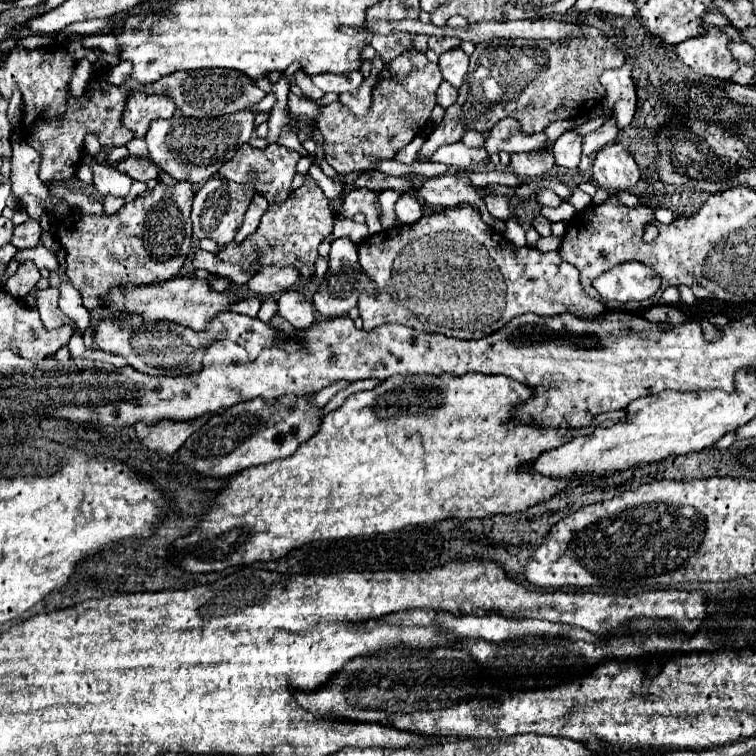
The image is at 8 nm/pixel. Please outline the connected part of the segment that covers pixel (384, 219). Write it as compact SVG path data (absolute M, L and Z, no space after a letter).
M395 190L389 192L389 198L379 198L381 204L381 224L383 228L395 226L395 202L399 200L399 194Z

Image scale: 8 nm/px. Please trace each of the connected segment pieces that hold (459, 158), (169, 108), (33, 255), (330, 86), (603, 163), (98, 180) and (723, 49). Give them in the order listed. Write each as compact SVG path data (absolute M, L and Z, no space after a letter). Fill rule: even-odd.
M457 142L457 144L441 146L441 150L433 154L431 162L443 162L457 170L471 170L485 158L487 158L487 152L483 148L467 148L463 142Z
M131 94L125 106L125 126L133 132L135 138L145 138L153 120L171 118L175 112L173 100L167 96L147 96L147 94Z
M43 244L35 246L35 250L23 250L23 252L17 252L15 254L15 260L21 264L21 262L35 262L35 266L39 270L57 270L57 260L55 260L55 254L51 254L51 250L47 250Z
M353 72L353 74L317 74L311 78L319 88L323 88L325 92L333 92L333 94L343 94L343 92L357 92L359 86L363 84L363 74L361 72Z
M607 144L597 152L593 162L593 182L609 192L621 192L635 186L639 180L639 166L633 156L619 144Z
M85 154L85 164L89 164L93 168L93 184L99 192L103 194L113 194L113 196L127 196L131 190L131 178L121 174L119 170L111 168L111 166L103 166L99 164L95 158L91 158L89 154Z
M709 26L705 36L689 38L677 44L679 58L703 76L731 78L733 76L733 54L731 38L717 26Z

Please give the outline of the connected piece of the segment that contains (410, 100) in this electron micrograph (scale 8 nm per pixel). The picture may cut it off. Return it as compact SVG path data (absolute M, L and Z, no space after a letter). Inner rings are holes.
M407 50L401 58L395 58L389 68L401 82L393 84L385 80L377 86L373 92L371 110L363 118L353 116L341 102L333 102L323 106L319 118L315 120L315 126L324 136L325 159L331 168L337 170L337 174L349 176L353 172L373 170L377 162L393 160L395 154L419 134L437 104L435 92L443 78L439 64L429 62L425 52Z

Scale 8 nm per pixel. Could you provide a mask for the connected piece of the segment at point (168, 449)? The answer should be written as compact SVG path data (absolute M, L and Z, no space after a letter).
M203 416L199 420L191 420L191 422L169 422L169 420L165 420L165 422L159 422L155 426L147 426L143 422L137 422L135 432L137 432L137 440L147 450L161 452L161 454L173 454L205 422L207 422L207 416Z

